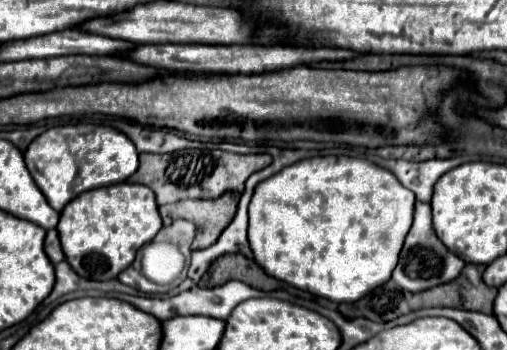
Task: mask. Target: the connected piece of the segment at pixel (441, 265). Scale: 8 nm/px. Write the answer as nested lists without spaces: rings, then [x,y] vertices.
[[[415,204],[415,220],[413,226],[405,238],[405,246],[399,256],[399,264],[393,270],[393,282],[407,290],[407,292],[423,292],[441,284],[447,284],[455,280],[461,270],[465,268],[465,262],[457,258],[453,252],[449,252],[443,242],[435,236],[435,230],[431,226],[431,206],[429,204]]]

